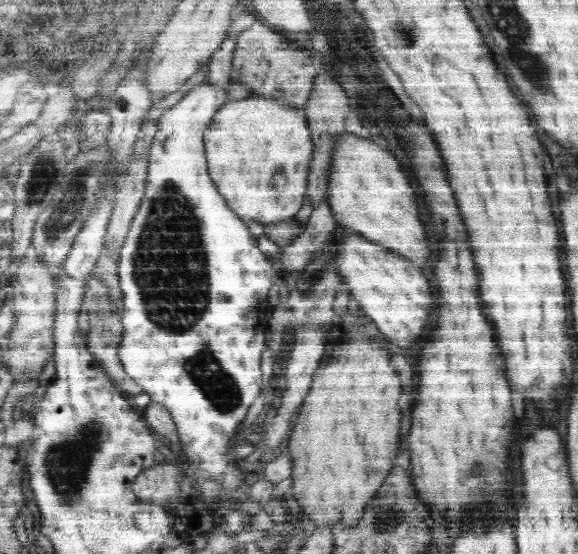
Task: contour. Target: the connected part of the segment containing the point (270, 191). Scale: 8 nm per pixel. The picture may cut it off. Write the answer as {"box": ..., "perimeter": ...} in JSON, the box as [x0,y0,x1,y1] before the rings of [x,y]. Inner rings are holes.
{"box":[205,94,315,222],"perimeter":[[[270,94],[229,101],[205,132],[205,146],[215,185],[241,218],[277,222],[299,212],[309,186],[315,146],[303,107]]]}

